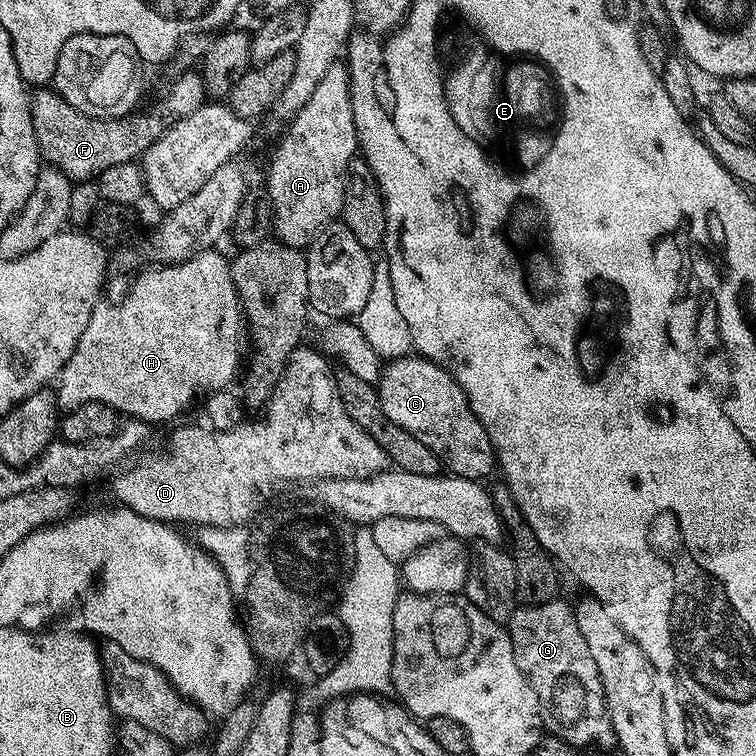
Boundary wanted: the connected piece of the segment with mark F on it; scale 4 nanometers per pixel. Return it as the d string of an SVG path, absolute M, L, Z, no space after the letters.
M184 70L180 77L168 88L165 96L156 100L149 112L133 111L119 118L87 116L82 110L70 106L51 87L40 86L31 93L32 125L36 135L36 145L40 147L41 157L51 167L66 174L73 182L91 182L102 175L110 166L133 163L170 126L182 122L194 110L206 103L204 77L199 71Z

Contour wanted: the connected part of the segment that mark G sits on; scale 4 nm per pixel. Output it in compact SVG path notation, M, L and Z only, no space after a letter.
M557 598L545 604L517 607L506 621L506 631L524 679L538 694L545 729L577 750L583 750L587 744L613 747L616 731L612 729L602 678L578 628L573 605Z

